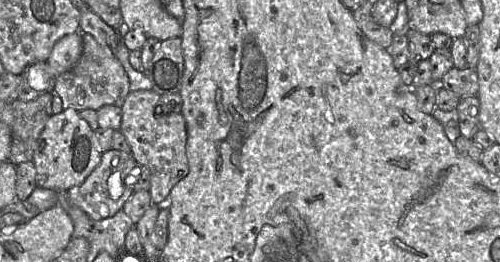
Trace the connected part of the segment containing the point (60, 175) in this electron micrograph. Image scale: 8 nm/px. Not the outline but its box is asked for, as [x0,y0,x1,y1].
[31,109,101,192]

